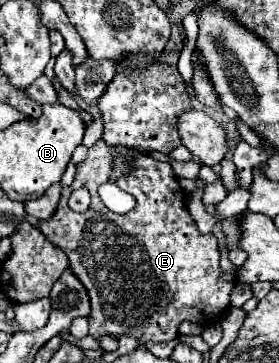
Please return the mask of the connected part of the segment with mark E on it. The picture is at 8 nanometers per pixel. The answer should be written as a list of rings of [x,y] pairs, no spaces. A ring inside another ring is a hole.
[[[100,140],[92,148],[88,148],[88,158],[82,162],[76,170],[76,180],[72,186],[62,188],[62,198],[56,214],[50,220],[40,222],[42,234],[70,260],[70,268],[76,274],[76,278],[84,284],[90,296],[90,336],[136,336],[142,342],[154,340],[154,342],[168,342],[178,336],[178,326],[182,322],[196,322],[196,324],[210,324],[212,318],[222,318],[224,312],[230,306],[230,292],[236,286],[236,276],[222,272],[220,268],[220,252],[216,246],[216,238],[212,234],[200,234],[196,228],[196,222],[192,220],[186,202],[184,192],[178,184],[178,178],[172,172],[172,166],[168,162],[158,162],[152,156],[140,154],[136,158],[136,172],[128,178],[118,178],[118,188],[126,190],[128,194],[136,196],[136,208],[126,214],[114,214],[110,212],[100,196],[98,186],[110,180],[112,174],[112,156],[110,148]],[[76,188],[88,188],[92,194],[92,204],[86,212],[78,214],[70,210],[68,198]]]

